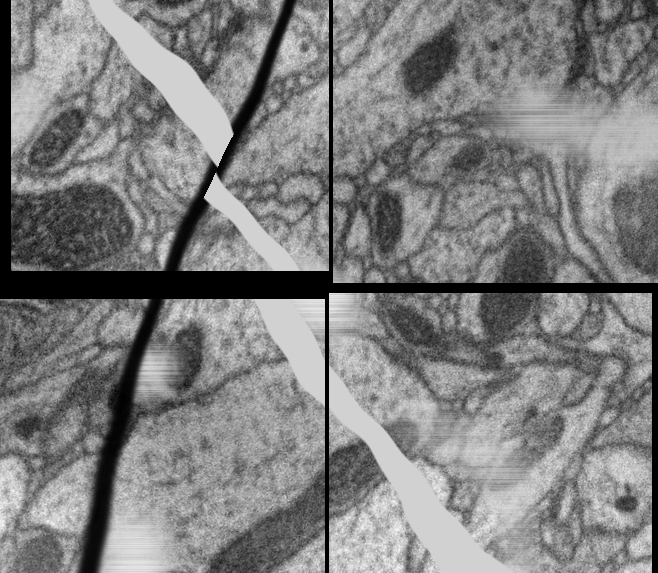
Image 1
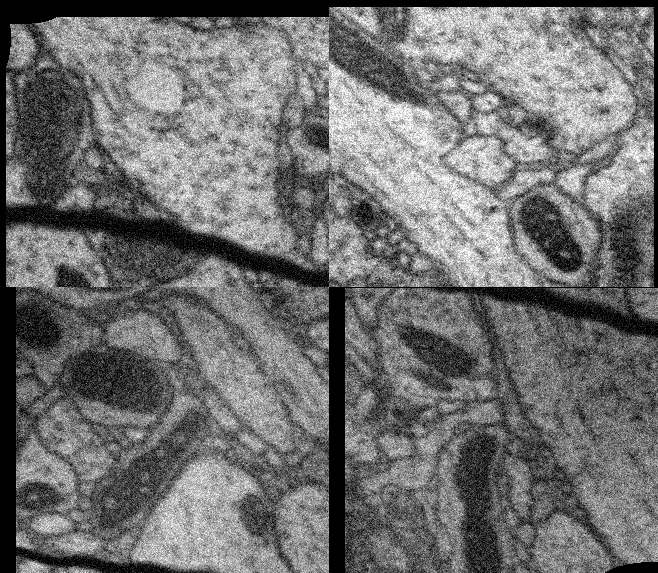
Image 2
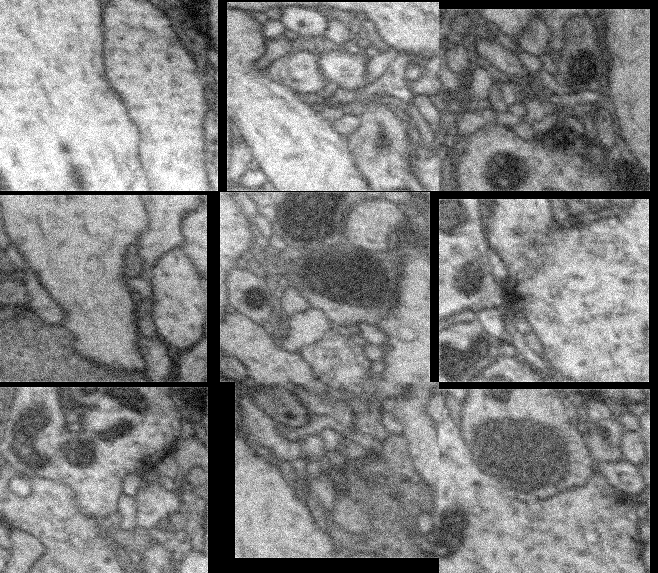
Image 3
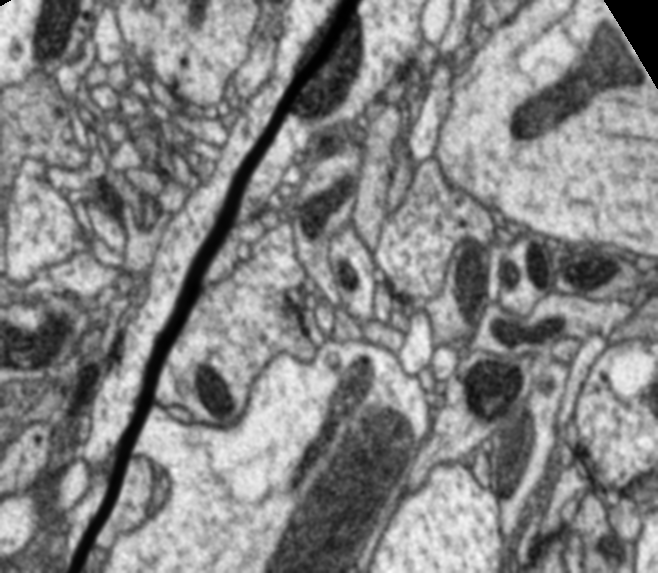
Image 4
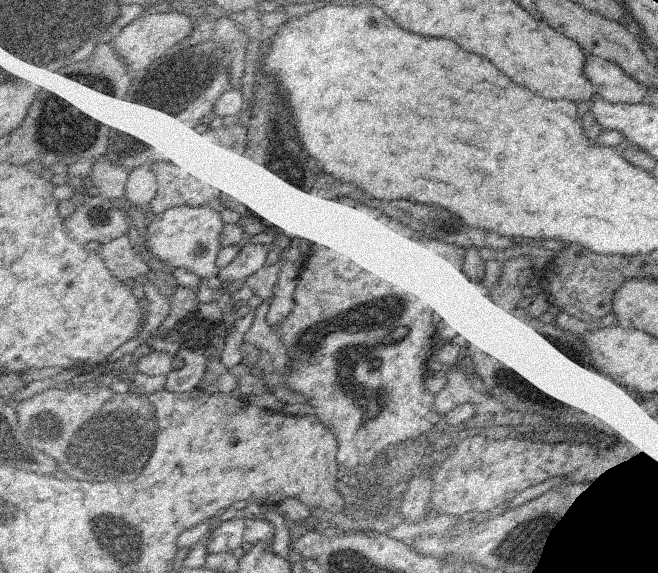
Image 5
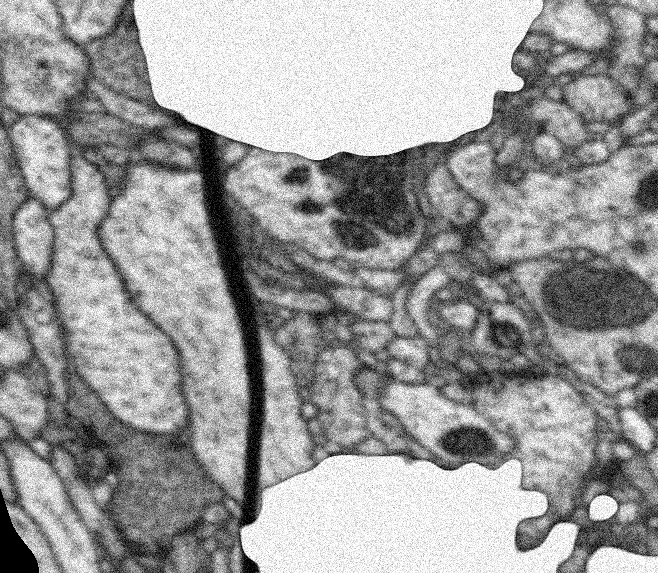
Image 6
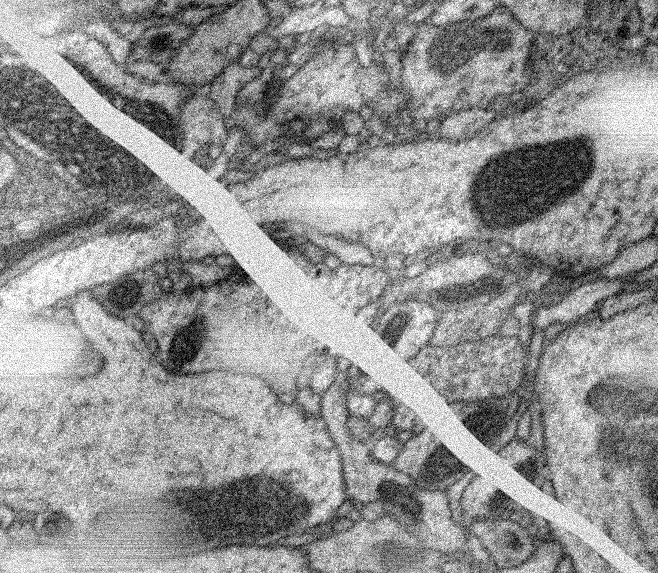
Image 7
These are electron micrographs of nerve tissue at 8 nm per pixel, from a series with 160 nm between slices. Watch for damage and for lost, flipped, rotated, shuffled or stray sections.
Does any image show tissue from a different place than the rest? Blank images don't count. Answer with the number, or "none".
none

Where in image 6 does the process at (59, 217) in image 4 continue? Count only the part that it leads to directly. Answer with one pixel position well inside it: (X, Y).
(600, 100)

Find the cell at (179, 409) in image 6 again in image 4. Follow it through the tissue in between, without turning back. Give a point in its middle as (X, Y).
(443, 544)

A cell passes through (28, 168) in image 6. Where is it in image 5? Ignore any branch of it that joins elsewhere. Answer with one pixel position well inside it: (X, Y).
(655, 131)

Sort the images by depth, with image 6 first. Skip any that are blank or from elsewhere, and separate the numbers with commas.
6, 3, 5, 2, 1, 7, 4

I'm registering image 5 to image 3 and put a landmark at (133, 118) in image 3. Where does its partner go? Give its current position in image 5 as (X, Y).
(477, 45)

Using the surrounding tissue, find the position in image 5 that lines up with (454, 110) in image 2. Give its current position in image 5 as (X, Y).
(210, 552)

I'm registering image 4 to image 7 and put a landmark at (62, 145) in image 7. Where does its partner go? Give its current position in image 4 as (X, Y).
(5, 373)

